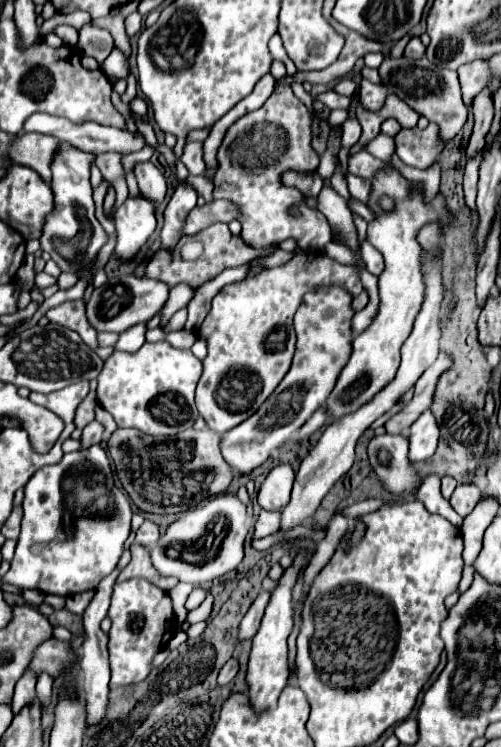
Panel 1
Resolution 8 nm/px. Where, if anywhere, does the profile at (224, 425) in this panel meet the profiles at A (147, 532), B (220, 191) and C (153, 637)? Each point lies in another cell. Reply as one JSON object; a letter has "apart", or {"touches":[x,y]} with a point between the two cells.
{"A":"apart","B":{"touches":[310,250]},"C":"apart"}

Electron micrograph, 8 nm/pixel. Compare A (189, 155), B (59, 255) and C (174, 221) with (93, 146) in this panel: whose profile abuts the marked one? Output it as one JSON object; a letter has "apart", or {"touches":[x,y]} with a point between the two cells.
{"A":"apart","B":{"touches":[77,147]},"C":"apart"}

